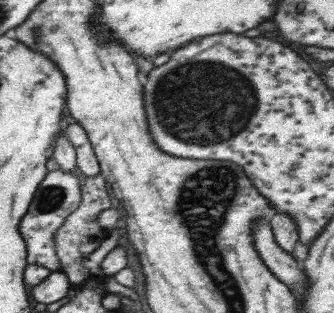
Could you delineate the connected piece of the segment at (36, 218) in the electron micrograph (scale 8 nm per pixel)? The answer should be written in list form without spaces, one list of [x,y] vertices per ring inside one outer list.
[[[52,170],[44,176],[40,186],[34,192],[34,200],[30,202],[26,214],[20,218],[18,232],[26,242],[26,262],[28,266],[42,266],[50,272],[62,272],[62,264],[56,256],[56,232],[64,226],[64,220],[78,210],[82,200],[82,186],[78,178],[70,170]]]

